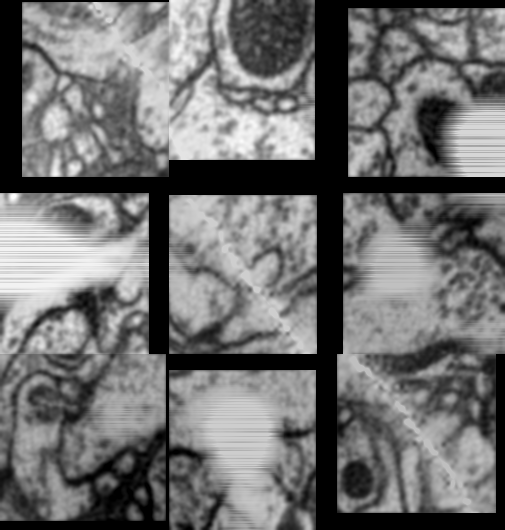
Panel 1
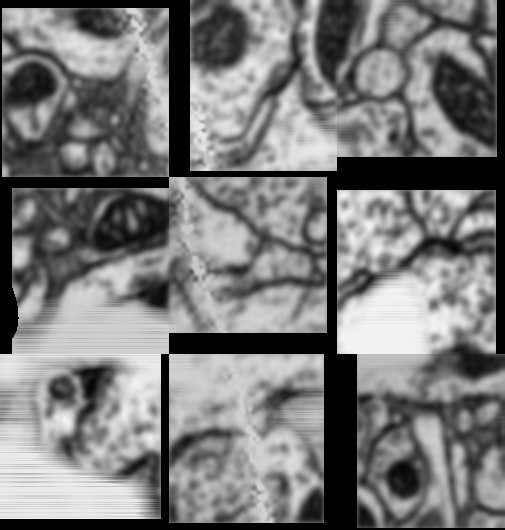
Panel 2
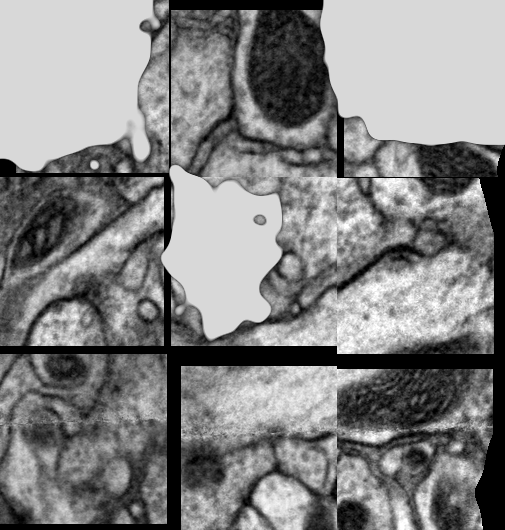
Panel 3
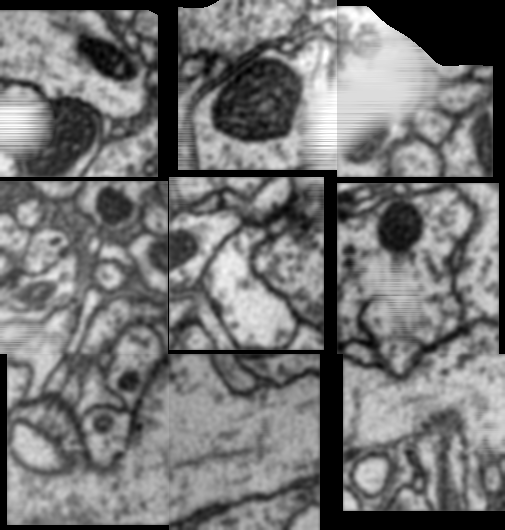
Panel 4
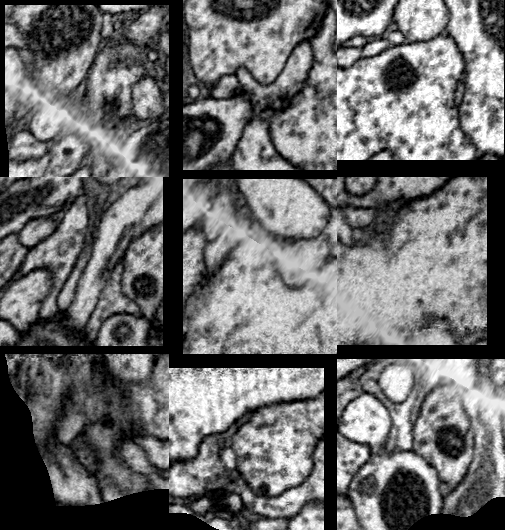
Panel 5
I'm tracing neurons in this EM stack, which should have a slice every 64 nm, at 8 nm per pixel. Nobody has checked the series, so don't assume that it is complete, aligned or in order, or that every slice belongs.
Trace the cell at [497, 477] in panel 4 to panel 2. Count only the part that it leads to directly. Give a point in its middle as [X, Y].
[464, 422]

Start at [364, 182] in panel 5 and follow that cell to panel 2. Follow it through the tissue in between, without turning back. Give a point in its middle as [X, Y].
[321, 223]

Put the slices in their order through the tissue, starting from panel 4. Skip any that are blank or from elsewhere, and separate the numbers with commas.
4, 5, 2, 1, 3

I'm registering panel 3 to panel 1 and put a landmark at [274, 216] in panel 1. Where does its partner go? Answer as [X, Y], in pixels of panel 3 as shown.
[297, 215]

